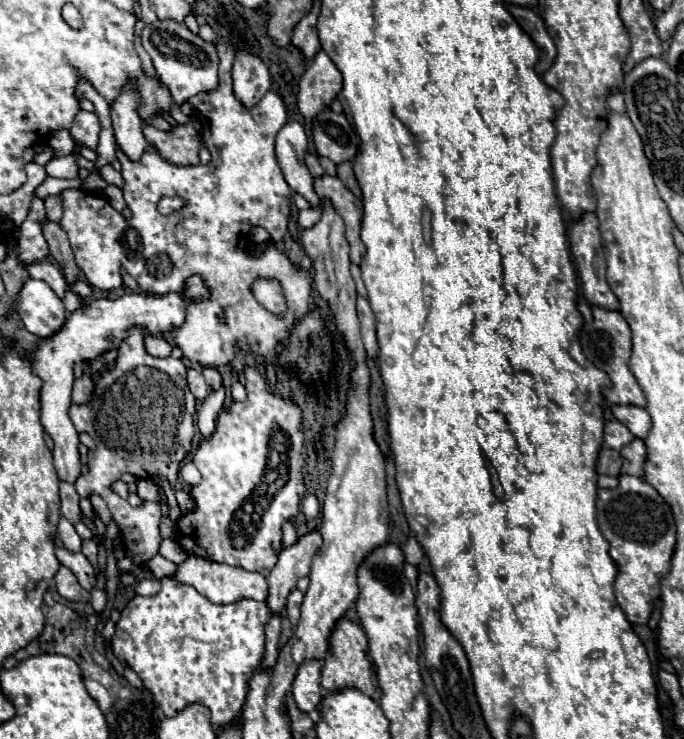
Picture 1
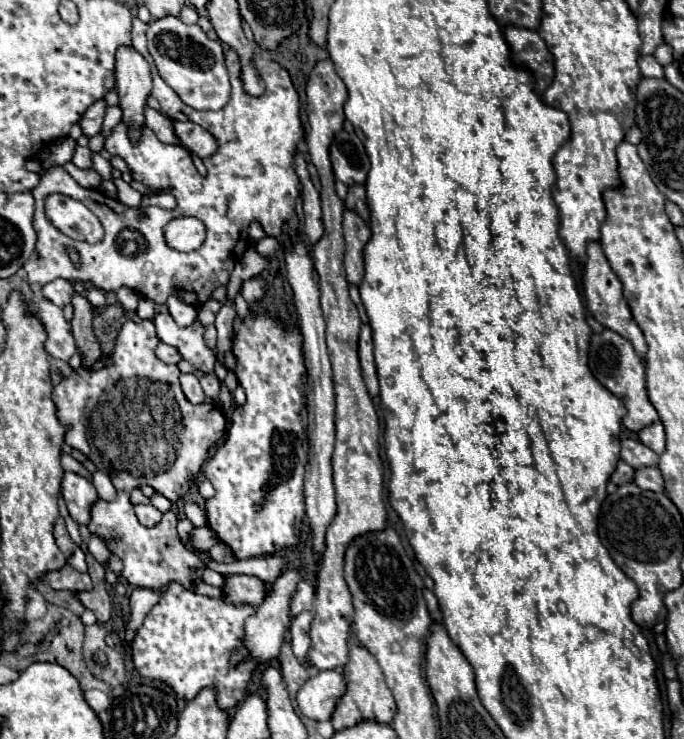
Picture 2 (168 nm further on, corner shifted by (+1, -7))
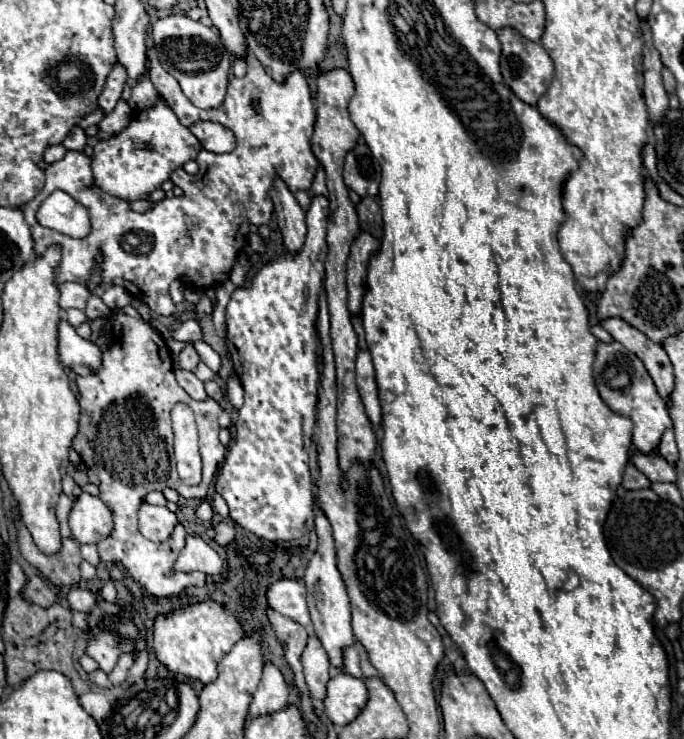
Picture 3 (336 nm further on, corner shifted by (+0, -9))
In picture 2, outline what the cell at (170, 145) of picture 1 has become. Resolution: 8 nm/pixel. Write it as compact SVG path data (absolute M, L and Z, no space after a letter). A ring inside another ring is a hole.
M175 121L175 133L185 145L185 149L189 149L193 155L201 159L213 155L219 147L217 139L207 129L203 129L193 121Z

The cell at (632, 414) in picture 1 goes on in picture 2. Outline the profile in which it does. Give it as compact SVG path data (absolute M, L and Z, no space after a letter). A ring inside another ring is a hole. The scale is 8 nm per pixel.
M661 421L645 427L643 431L637 433L641 443L645 443L649 449L653 449L657 455L661 455L665 451L665 427Z

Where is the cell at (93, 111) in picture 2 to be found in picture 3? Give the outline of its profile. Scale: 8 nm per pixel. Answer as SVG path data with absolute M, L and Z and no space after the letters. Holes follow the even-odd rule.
M116 63L106 79L106 85L104 85L100 97L98 97L98 107L104 111L104 115L108 115L116 107L126 81L128 81L128 77L124 73L124 67L120 63Z

